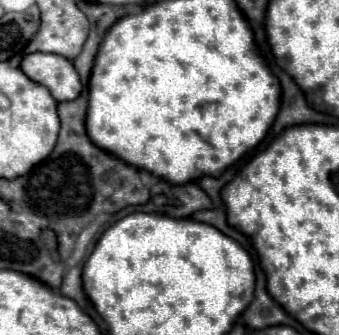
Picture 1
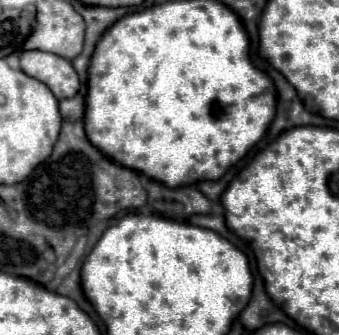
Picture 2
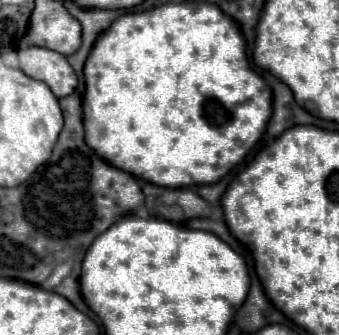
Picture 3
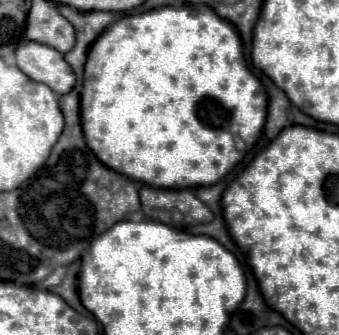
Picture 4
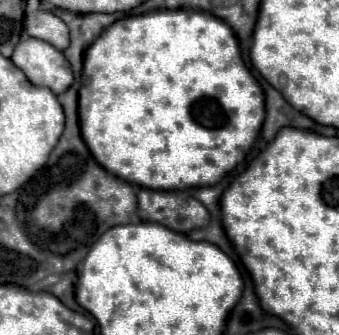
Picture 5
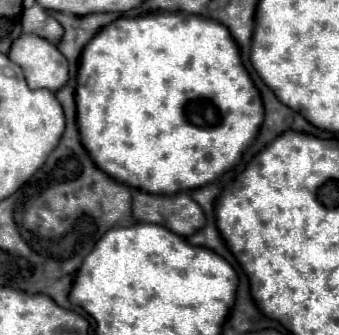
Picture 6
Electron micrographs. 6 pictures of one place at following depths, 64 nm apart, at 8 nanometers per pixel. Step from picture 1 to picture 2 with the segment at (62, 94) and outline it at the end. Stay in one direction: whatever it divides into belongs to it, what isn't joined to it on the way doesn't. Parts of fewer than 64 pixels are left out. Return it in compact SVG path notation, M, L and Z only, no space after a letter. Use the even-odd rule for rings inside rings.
M30 50L20 54L20 68L24 74L44 82L58 100L72 98L80 90L80 80L70 60L62 56Z

